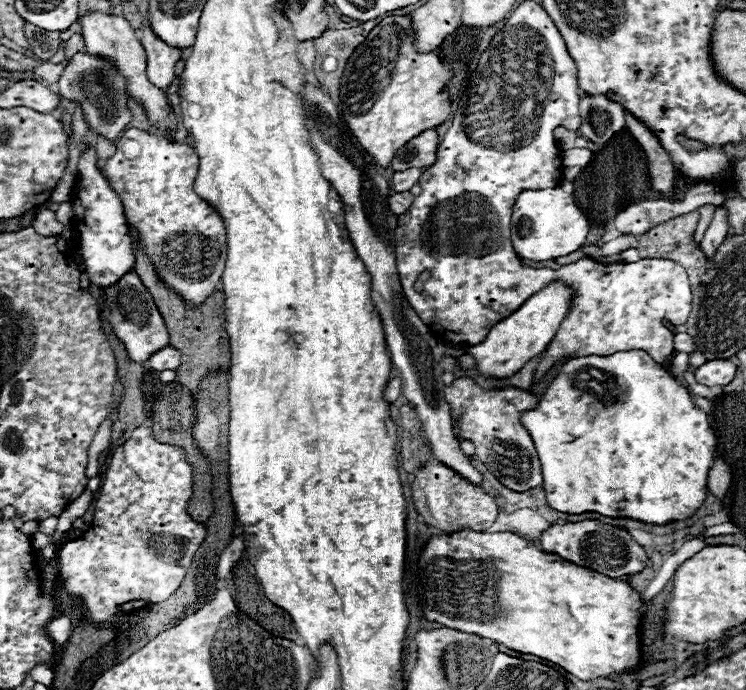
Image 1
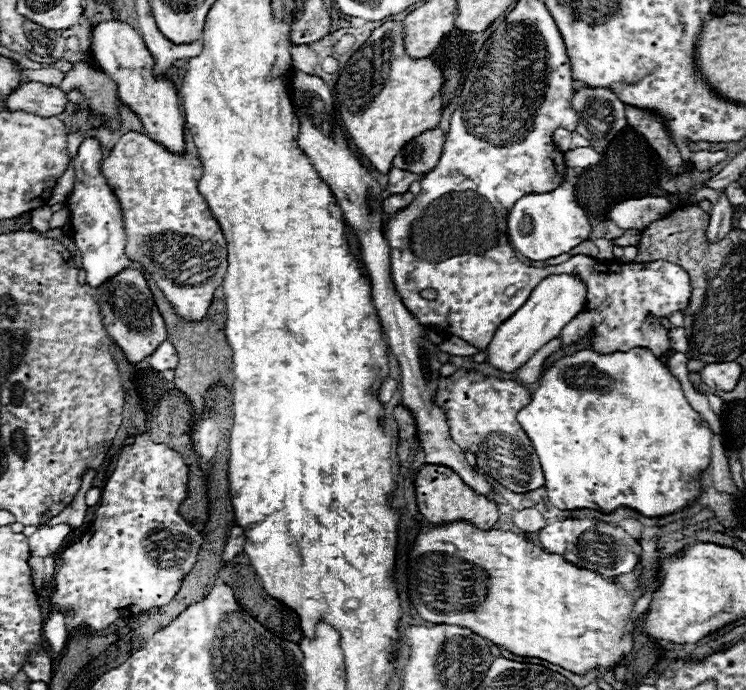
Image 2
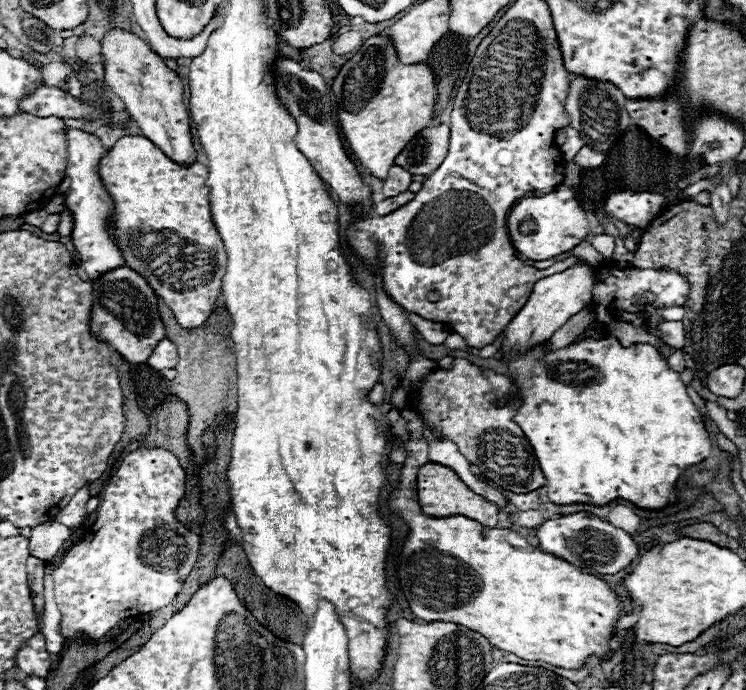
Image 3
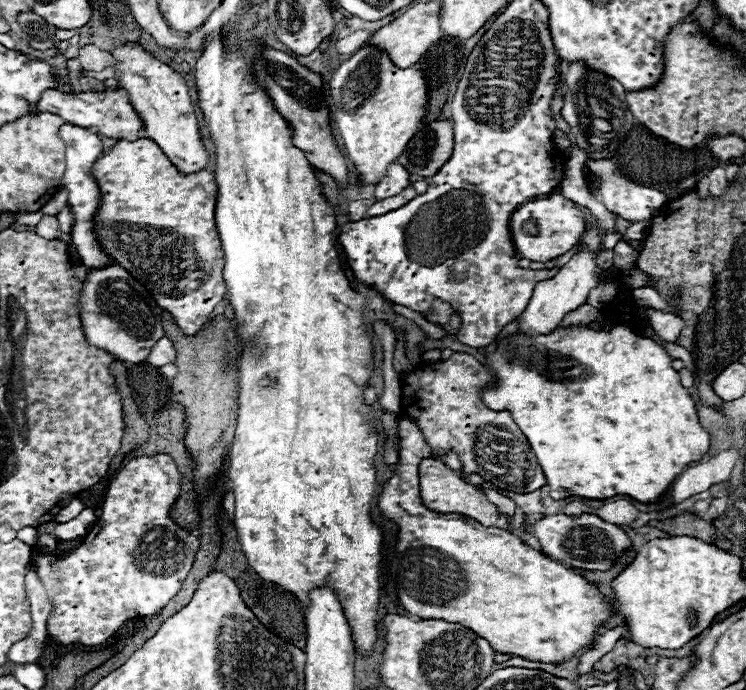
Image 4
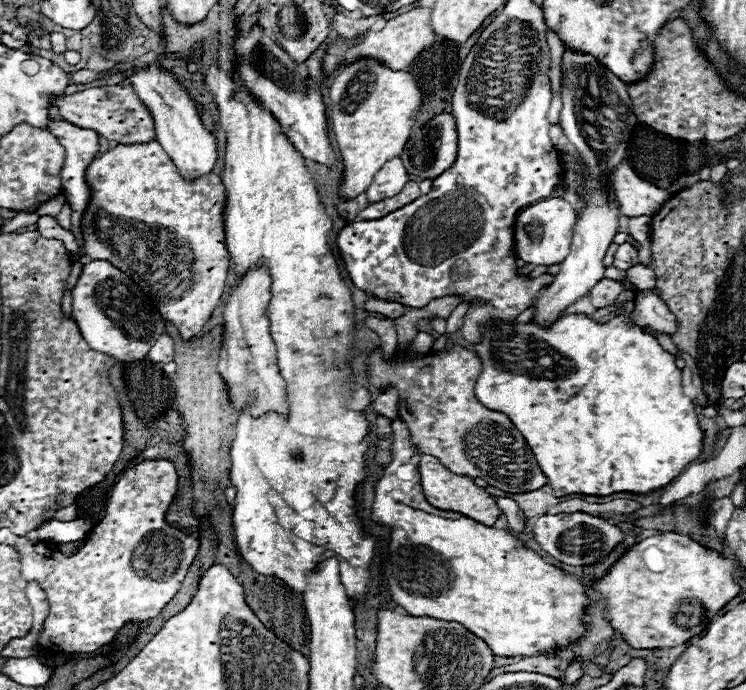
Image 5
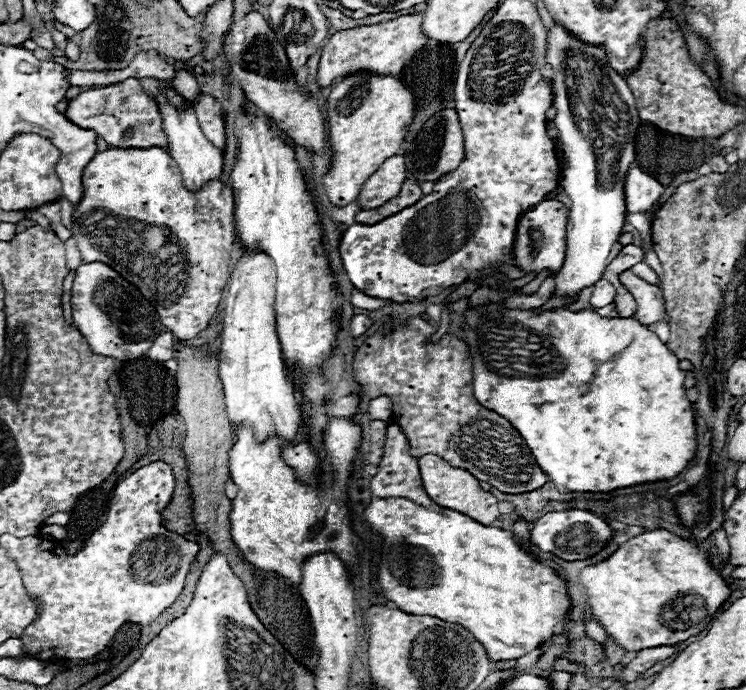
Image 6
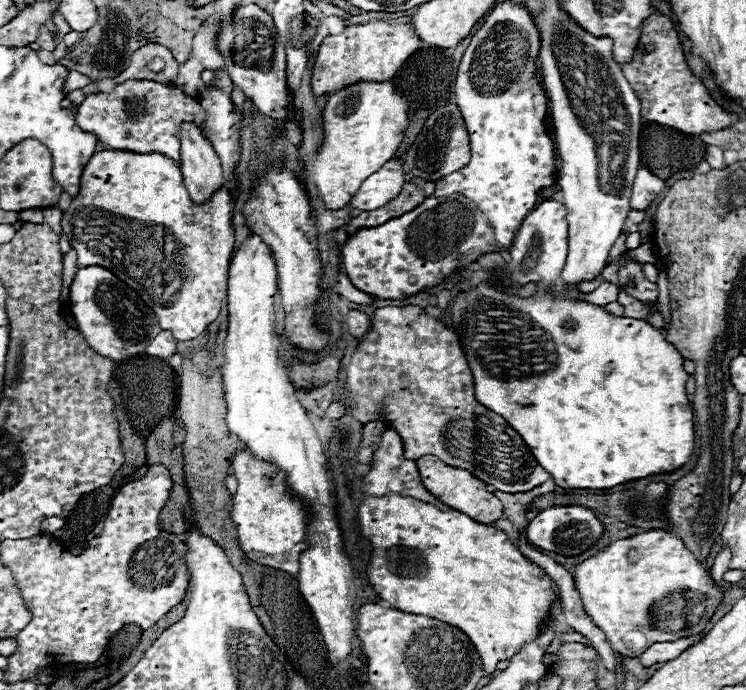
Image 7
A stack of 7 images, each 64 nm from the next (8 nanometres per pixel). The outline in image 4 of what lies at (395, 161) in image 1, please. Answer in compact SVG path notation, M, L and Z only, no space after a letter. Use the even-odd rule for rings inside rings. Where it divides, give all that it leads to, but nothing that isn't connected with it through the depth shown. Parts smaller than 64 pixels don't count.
M440 118L422 126L408 142L406 150L398 156L398 162L408 168L410 174L420 178L434 176L452 156L454 130L452 120Z

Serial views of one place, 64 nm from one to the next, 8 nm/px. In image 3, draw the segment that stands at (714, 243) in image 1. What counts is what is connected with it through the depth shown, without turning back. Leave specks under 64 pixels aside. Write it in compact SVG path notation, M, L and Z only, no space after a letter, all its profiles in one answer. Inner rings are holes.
M716 174L716 176L712 176L712 180L718 180L718 184L714 186L714 190L710 192L710 204L712 204L712 208L714 208L714 214L716 214L716 220L720 222L720 224L724 224L726 222L726 216L728 216L728 202L730 202L730 190L728 190L728 186L726 184L722 184L720 182L720 174Z

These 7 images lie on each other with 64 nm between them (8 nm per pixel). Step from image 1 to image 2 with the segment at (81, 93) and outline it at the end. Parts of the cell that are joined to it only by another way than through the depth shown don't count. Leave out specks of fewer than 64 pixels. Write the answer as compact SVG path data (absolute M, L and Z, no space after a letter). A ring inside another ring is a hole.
M78 64L76 68L72 68L66 78L62 80L62 84L58 86L64 92L70 92L74 86L78 86L82 90L82 96L86 98L86 102L90 104L90 110L98 116L106 116L106 124L114 124L118 126L118 94L116 94L116 86L114 82L98 72L96 68L90 68L90 64Z

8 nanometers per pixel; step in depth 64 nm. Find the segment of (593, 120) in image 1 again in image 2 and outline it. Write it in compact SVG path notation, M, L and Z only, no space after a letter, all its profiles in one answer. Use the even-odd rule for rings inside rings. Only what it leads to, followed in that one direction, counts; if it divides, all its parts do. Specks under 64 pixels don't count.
M588 86L578 88L572 96L572 108L580 116L576 132L580 136L584 136L586 140L590 140L592 146L606 148L612 142L612 138L628 126L628 120L626 120L626 114L624 114L626 104L610 88L588 88Z

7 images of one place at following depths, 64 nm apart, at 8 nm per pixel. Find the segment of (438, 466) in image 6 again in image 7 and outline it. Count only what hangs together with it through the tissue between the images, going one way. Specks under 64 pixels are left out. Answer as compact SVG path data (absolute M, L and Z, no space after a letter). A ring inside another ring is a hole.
M422 456L416 460L416 466L418 466L420 478L422 478L424 486L428 488L428 492L434 494L436 498L440 498L446 506L450 506L458 512L464 512L466 516L470 516L472 520L476 520L480 524L490 524L504 514L502 502L494 494L490 494L486 490L486 484L480 478L472 476L468 470L448 466L442 460L438 460L436 456Z

